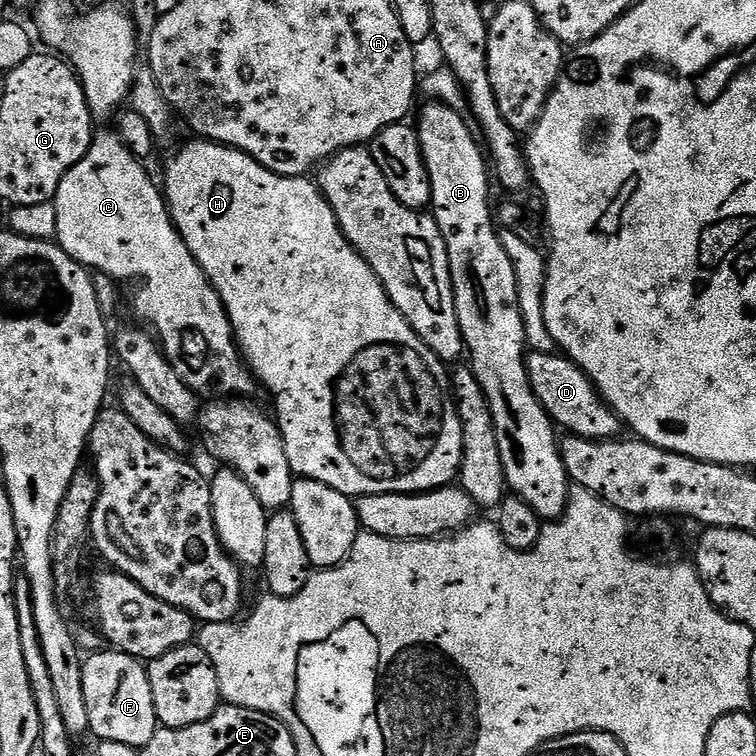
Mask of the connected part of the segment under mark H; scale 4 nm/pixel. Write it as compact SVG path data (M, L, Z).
M196 138L193 141L193 144L186 145L181 152L176 152L169 158L168 169L164 172L164 180L162 179L162 192L168 201L168 211L172 213L172 221L176 223L176 229L180 231L180 237L186 242L190 254L194 254L198 266L206 274L206 278L212 283L214 290L222 298L222 306L226 306L226 314L232 323L232 335L236 337L236 344L240 347L240 354L244 357L245 364L251 368L252 374L257 381L263 387L265 384L272 391L272 398L276 402L274 419L280 426L282 442L286 446L286 458L290 458L290 466L293 473L305 480L322 482L349 498L369 496L370 494L390 494L391 492L432 492L436 488L449 487L460 475L460 463L464 453L462 450L462 422L456 409L456 399L452 397L452 382L449 369L443 360L439 360L436 357L434 350L430 350L430 346L426 346L426 342L422 342L422 338L418 338L418 334L412 329L410 322L406 322L404 315L393 306L391 298L386 294L382 282L376 277L372 267L358 255L351 242L344 237L344 231L340 228L338 218L331 206L326 202L324 195L320 193L319 187L313 181L311 184L311 179L302 176L279 176L274 174L261 166L253 156L248 156L236 148L228 148L225 144L216 144L212 140L203 138Z

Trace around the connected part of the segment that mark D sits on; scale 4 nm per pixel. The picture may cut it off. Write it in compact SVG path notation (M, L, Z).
M529 351L526 359L530 386L534 394L561 429L568 428L564 430L587 440L615 440L621 435L620 417L600 397L600 393L592 384L592 379L574 361L563 354L534 351Z

